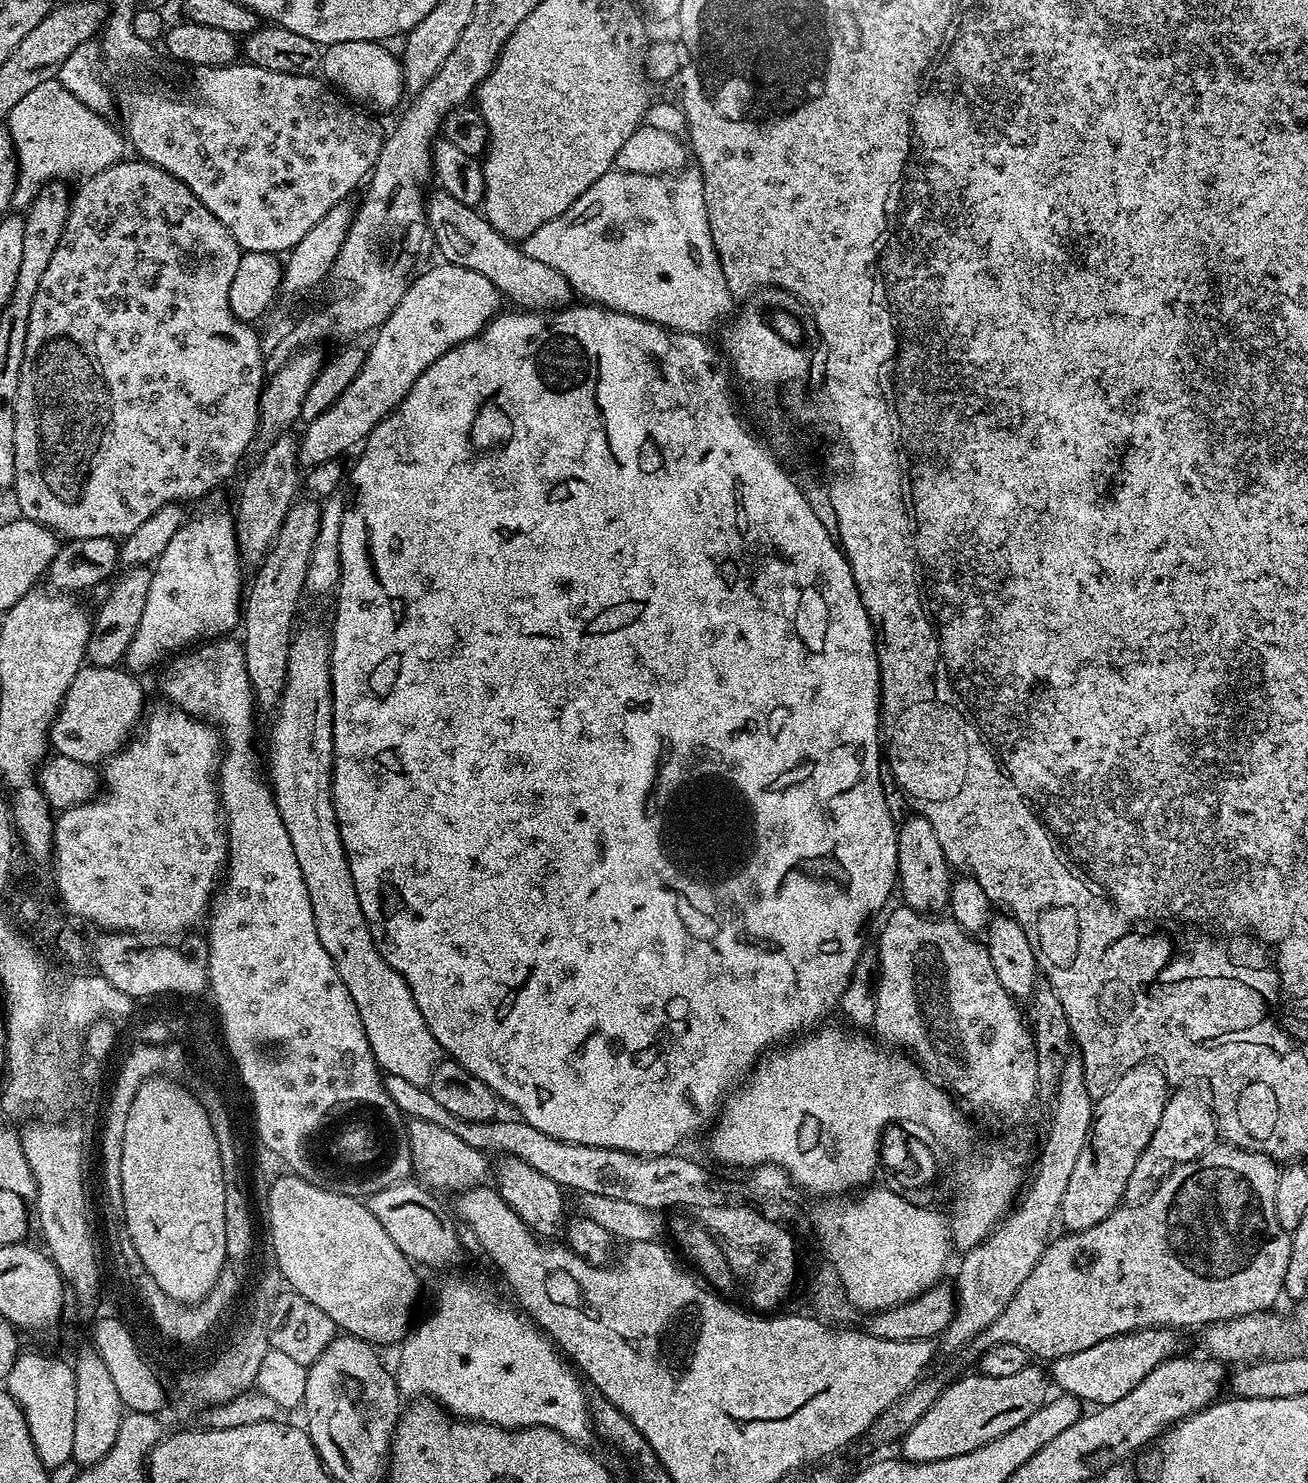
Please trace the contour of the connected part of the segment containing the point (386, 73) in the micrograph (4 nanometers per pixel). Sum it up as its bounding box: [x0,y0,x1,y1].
[321,40,405,113]

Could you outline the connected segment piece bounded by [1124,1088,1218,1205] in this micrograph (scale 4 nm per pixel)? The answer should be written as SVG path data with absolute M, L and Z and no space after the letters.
M1180 1088L1177 1092L1175 1089L1162 1110L1162 1118L1158 1122L1158 1130L1154 1130L1154 1138L1150 1138L1138 1162L1134 1162L1130 1182L1126 1182L1124 1200L1129 1205L1144 1203L1148 1195L1168 1177L1168 1173L1175 1170L1177 1164L1198 1160L1207 1148L1217 1143L1217 1140L1218 1121L1213 1105L1208 1105L1198 1093L1191 1092L1188 1088Z

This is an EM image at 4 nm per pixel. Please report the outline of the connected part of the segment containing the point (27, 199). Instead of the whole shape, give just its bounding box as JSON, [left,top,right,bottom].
[6,78,125,205]

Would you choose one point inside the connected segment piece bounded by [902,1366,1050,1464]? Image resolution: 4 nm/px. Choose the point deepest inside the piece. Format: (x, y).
(969, 1413)

